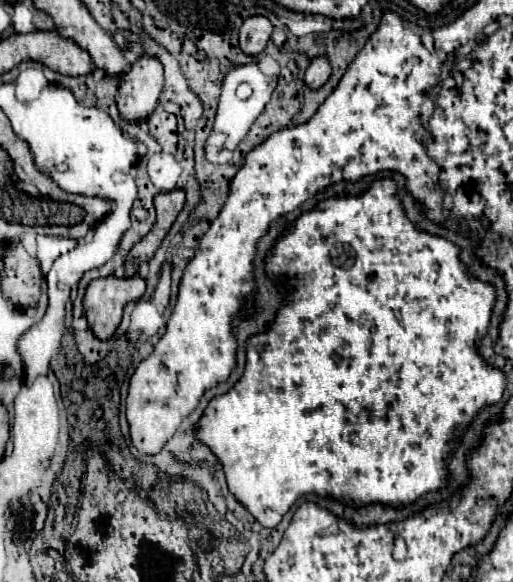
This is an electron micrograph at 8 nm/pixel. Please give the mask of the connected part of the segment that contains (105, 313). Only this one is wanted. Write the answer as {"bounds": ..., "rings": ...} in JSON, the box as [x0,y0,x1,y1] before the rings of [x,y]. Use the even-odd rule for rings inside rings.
{"bounds":[85,276,145,340],"rings":[[[107,276],[93,280],[85,292],[85,316],[89,320],[89,328],[99,336],[99,340],[113,338],[121,316],[123,306],[135,302],[145,292],[145,280],[141,276],[133,278],[117,278]]]}

